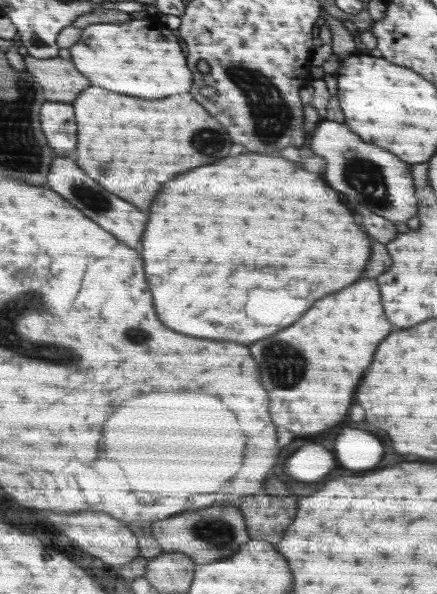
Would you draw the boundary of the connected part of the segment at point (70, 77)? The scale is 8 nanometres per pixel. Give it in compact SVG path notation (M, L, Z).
M32 56L24 57L25 69L30 72L41 85L48 101L72 103L90 81L83 72L67 60L66 57L36 59Z

